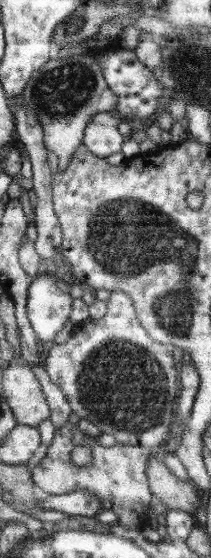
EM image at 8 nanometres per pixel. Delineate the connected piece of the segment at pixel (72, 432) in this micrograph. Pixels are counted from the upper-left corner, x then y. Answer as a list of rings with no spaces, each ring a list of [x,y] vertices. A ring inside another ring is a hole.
[[[66,422],[60,428],[55,428],[54,440],[40,465],[30,471],[31,478],[34,484],[46,495],[63,495],[82,490],[96,495],[101,500],[100,512],[102,512],[103,508],[105,510],[113,510],[118,517],[118,524],[126,527],[126,529],[136,531],[138,526],[140,526],[140,522],[142,522],[140,516],[142,516],[144,508],[150,506],[148,502],[150,502],[150,498],[154,498],[150,494],[151,488],[148,488],[148,480],[146,480],[146,462],[149,462],[149,456],[142,454],[140,447],[135,445],[120,444],[118,442],[112,448],[104,448],[101,445],[98,437],[90,437],[76,424]],[[78,446],[88,448],[91,451],[90,463],[85,468],[78,468],[71,462],[71,453]]]

